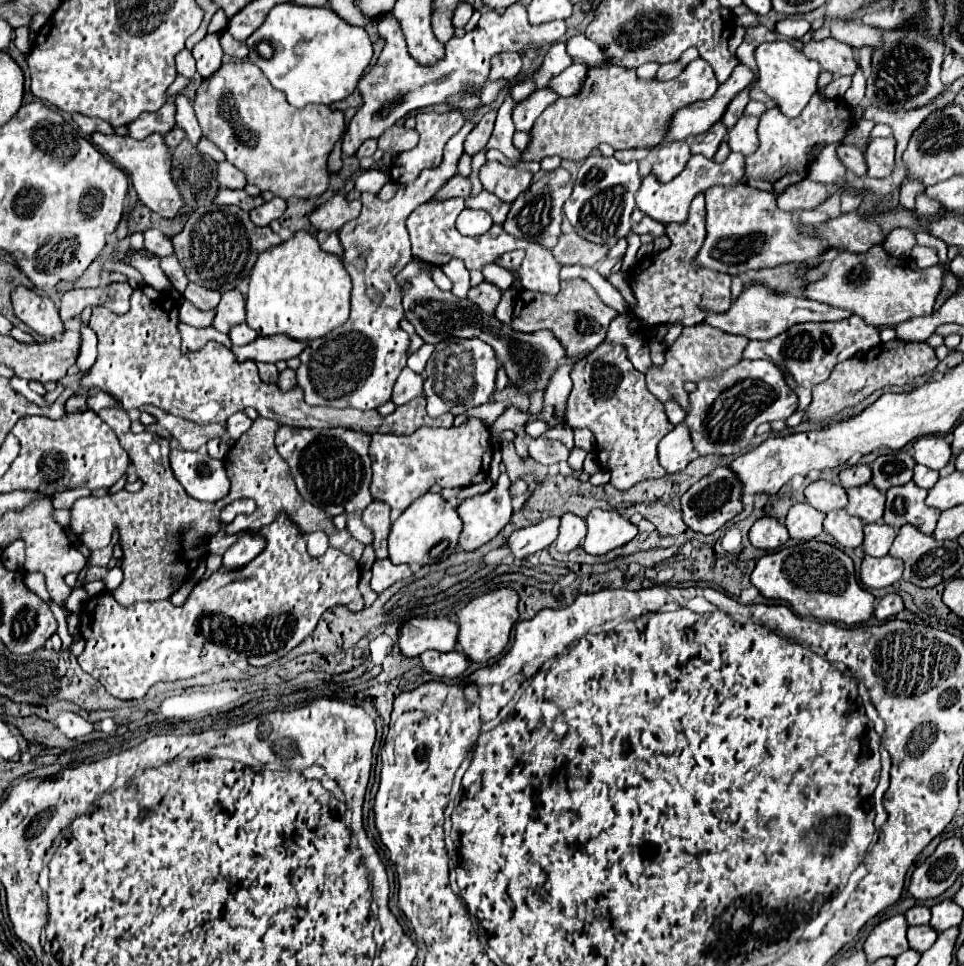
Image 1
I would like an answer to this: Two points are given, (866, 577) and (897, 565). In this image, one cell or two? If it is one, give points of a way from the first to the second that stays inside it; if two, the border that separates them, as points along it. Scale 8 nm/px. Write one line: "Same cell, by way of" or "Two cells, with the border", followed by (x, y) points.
Same cell, by way of (876, 569)

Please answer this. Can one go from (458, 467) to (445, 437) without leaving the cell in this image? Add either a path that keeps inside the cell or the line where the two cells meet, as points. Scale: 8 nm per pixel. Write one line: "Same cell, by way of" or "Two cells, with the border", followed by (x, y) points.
Same cell, by way of (450, 452)

